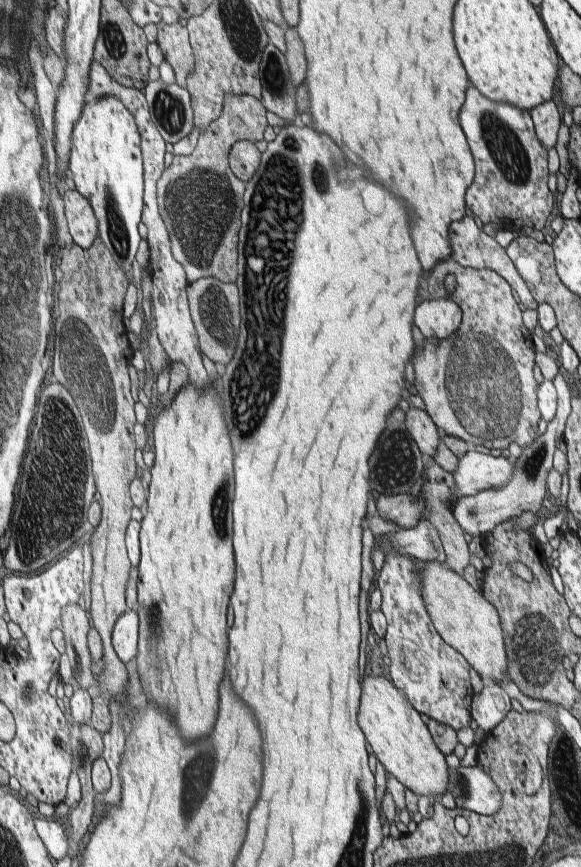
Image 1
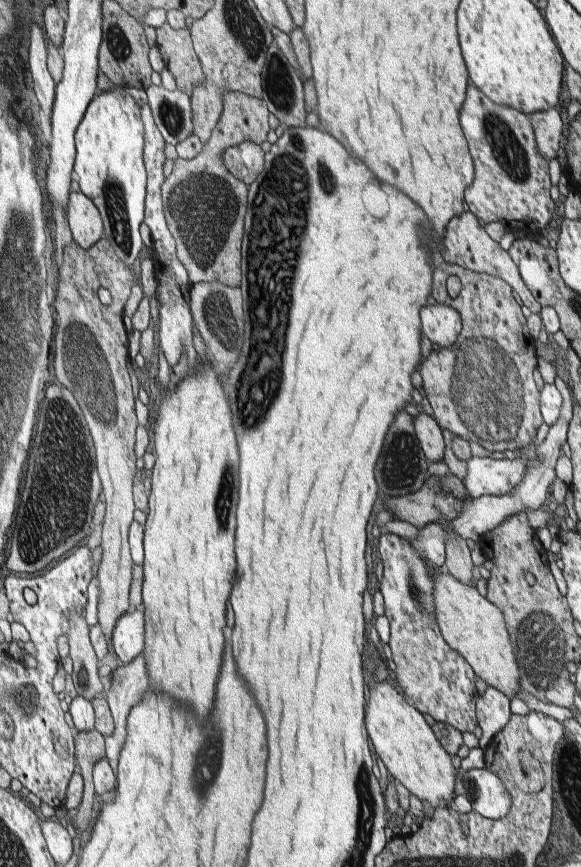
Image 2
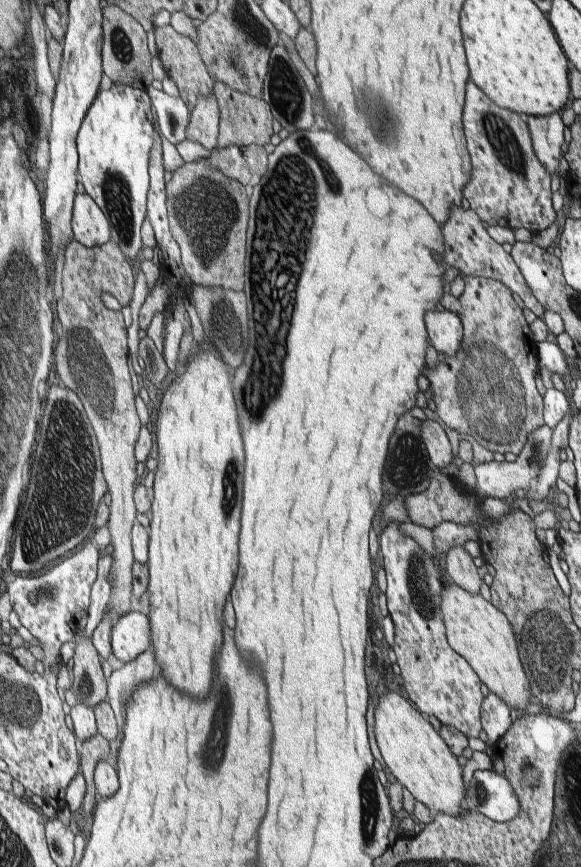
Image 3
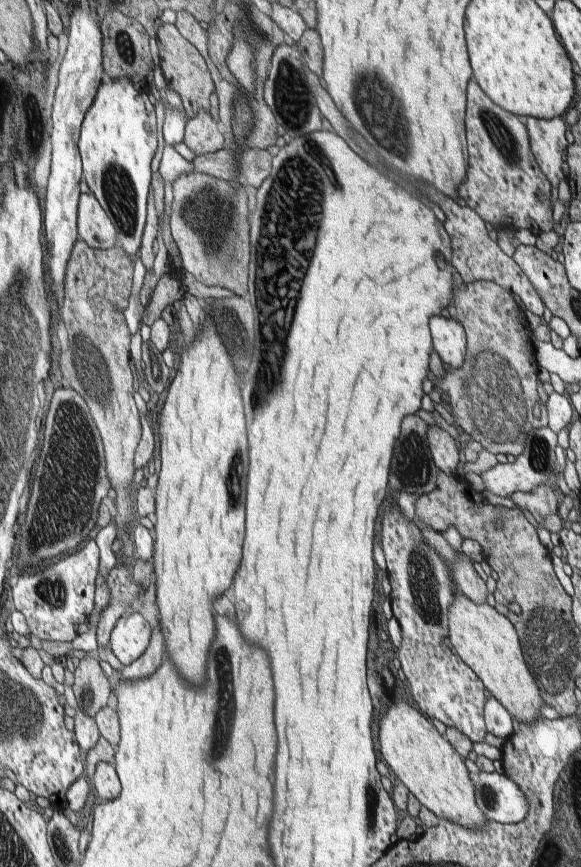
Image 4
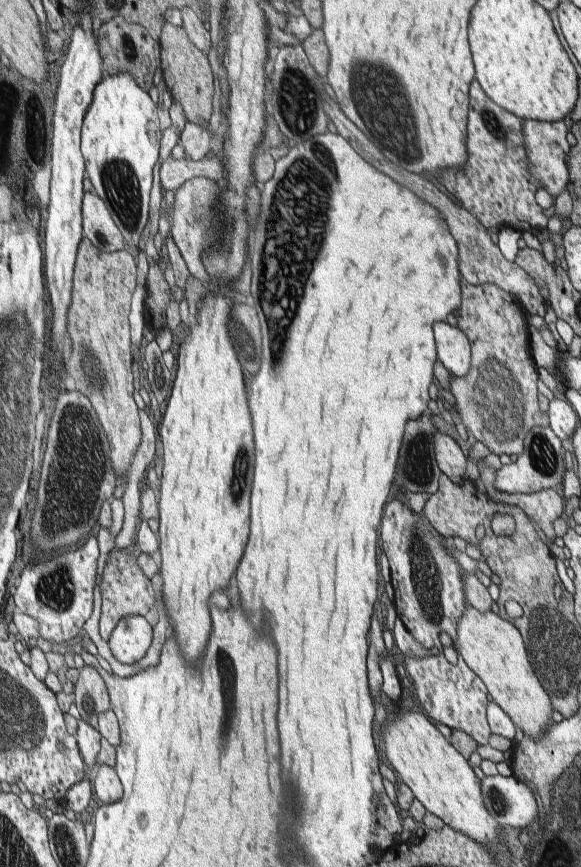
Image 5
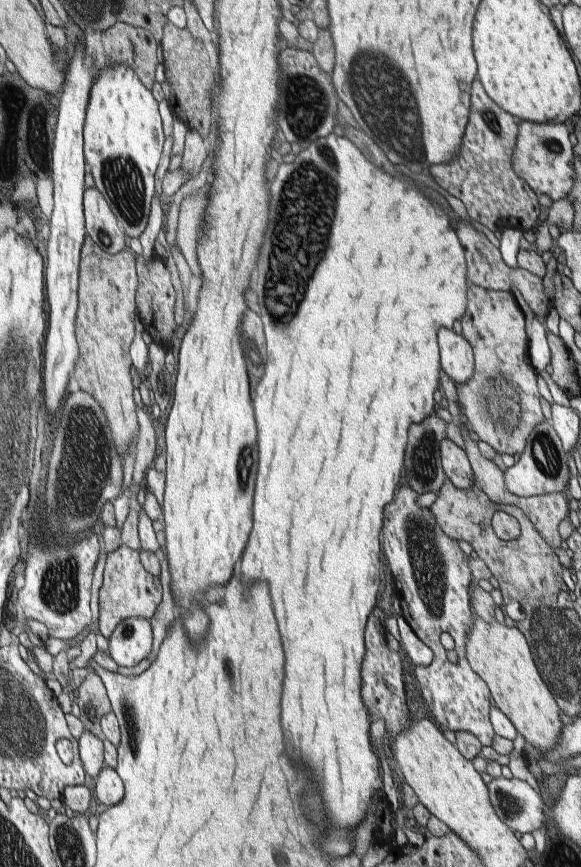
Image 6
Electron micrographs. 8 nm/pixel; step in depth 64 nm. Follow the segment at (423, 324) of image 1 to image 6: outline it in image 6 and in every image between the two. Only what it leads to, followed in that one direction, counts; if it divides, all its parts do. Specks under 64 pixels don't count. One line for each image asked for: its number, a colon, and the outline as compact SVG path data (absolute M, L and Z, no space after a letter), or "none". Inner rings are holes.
2: M445 304L423 306L419 312L421 332L435 348L451 348L461 334L461 314Z
3: M431 310L423 320L431 346L441 356L453 356L463 346L463 324L455 312Z
4: M431 316L429 332L433 340L433 350L443 360L443 364L451 368L459 368L463 358L467 358L467 332L463 324L443 316Z
5: M435 322L433 336L439 364L445 366L453 378L463 378L471 366L469 336L463 330L449 326L447 322Z
6: M449 328L437 330L437 344L443 374L449 376L455 384L465 384L473 376L475 368L473 344Z

